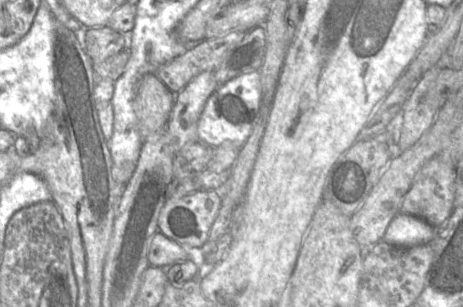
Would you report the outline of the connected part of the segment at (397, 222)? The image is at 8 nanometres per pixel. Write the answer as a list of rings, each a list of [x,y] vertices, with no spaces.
[[[399,212],[387,227],[382,241],[398,247],[420,246],[433,241],[435,229],[420,218]]]

